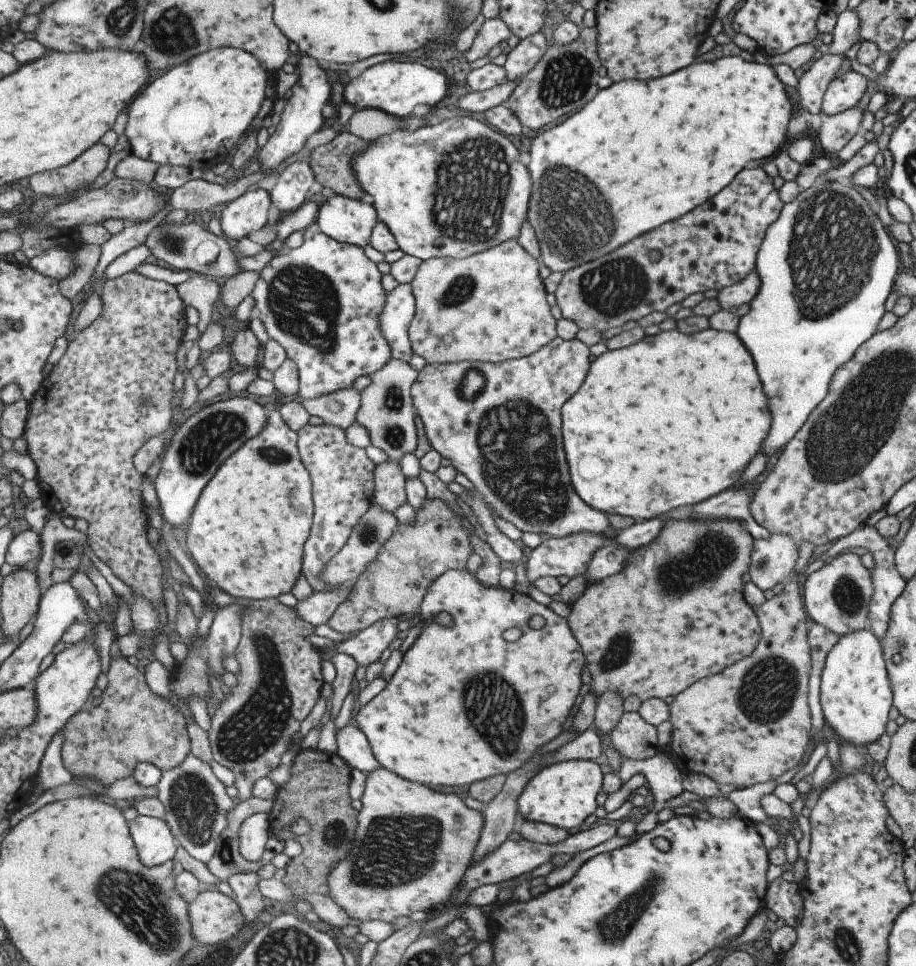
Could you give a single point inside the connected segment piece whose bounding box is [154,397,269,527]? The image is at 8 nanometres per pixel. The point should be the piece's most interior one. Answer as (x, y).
(207, 439)

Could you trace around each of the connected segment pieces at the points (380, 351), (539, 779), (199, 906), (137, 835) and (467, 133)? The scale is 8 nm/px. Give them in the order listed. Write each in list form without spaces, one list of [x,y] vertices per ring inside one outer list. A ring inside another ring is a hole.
[[[317,221],[304,231],[304,238],[303,246],[293,249],[289,254],[281,254],[281,256],[275,255],[275,258],[265,266],[263,272],[260,272],[261,276],[257,281],[252,295],[255,297],[256,308],[259,310],[258,316],[264,328],[267,330],[269,338],[272,337],[279,340],[281,346],[287,350],[288,358],[291,358],[291,360],[299,366],[300,391],[298,394],[303,400],[309,400],[337,392],[337,390],[354,388],[357,378],[375,374],[377,370],[381,370],[381,368],[393,358],[391,346],[389,346],[387,338],[383,336],[383,332],[381,332],[381,322],[379,322],[379,316],[381,316],[381,312],[383,312],[383,308],[385,308],[387,302],[388,292],[385,292],[385,288],[383,288],[383,274],[381,274],[381,270],[377,268],[377,263],[373,262],[373,260],[367,256],[364,248],[353,246],[352,244],[345,244],[334,238],[329,238],[329,236],[321,230]]]
[[[585,759],[556,762],[543,768],[529,781],[518,798],[518,812],[523,820],[549,823],[565,830],[573,830],[579,828],[599,808],[603,785],[603,770],[597,762]]]
[[[204,891],[190,904],[194,936],[201,944],[217,944],[233,938],[246,918],[234,896]]]
[[[138,815],[131,821],[131,827],[139,858],[145,866],[159,866],[173,860],[178,840],[165,819]]]
[[[452,117],[444,121],[434,121],[425,128],[418,128],[410,132],[404,129],[394,133],[383,135],[372,140],[372,143],[356,158],[353,163],[354,171],[361,183],[361,188],[373,197],[373,206],[377,209],[377,214],[381,222],[385,222],[395,235],[400,249],[406,255],[413,255],[421,260],[429,260],[435,257],[453,257],[463,259],[472,257],[475,254],[485,252],[503,242],[509,240],[517,240],[521,236],[521,228],[527,220],[527,212],[529,212],[529,200],[531,200],[531,188],[533,188],[533,180],[529,174],[529,168],[523,166],[521,158],[519,158],[519,148],[505,136],[505,133],[493,128],[489,128],[489,123],[479,122],[475,118]]]

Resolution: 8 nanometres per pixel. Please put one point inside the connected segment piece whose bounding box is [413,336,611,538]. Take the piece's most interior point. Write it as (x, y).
(495, 423)

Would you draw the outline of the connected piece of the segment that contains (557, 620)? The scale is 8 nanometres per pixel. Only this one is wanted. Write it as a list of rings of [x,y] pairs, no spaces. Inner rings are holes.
[[[450,570],[442,574],[435,582],[431,582],[429,590],[425,592],[425,598],[421,602],[419,613],[416,614],[416,623],[421,623],[422,628],[413,643],[403,653],[401,663],[393,674],[392,678],[387,682],[386,687],[375,697],[373,697],[366,705],[359,707],[354,715],[354,723],[367,735],[371,743],[373,752],[378,761],[387,770],[393,771],[395,774],[402,776],[404,779],[425,786],[471,786],[475,782],[488,779],[500,774],[508,775],[514,770],[525,766],[529,759],[532,759],[535,752],[553,740],[555,736],[561,734],[561,726],[565,724],[565,720],[569,718],[575,700],[581,692],[581,676],[583,670],[588,664],[588,659],[584,653],[584,647],[581,646],[580,640],[576,637],[574,630],[565,617],[558,616],[546,605],[535,602],[526,593],[520,593],[515,589],[507,589],[504,587],[489,587],[476,578],[474,574],[465,571]],[[446,612],[451,616],[453,624],[449,628],[441,626],[435,622],[434,616]],[[531,616],[542,616],[545,624],[540,629],[533,629],[529,626],[529,618]],[[517,627],[522,631],[521,638],[517,642],[507,642],[503,638],[503,632],[507,628]]]

